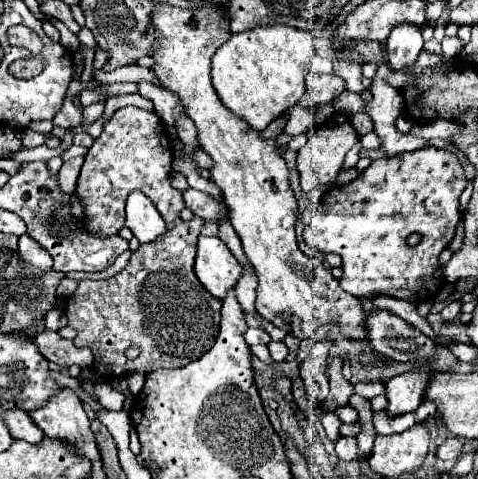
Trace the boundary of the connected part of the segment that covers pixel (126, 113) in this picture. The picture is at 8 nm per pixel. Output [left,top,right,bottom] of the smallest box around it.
[77,106,185,236]

